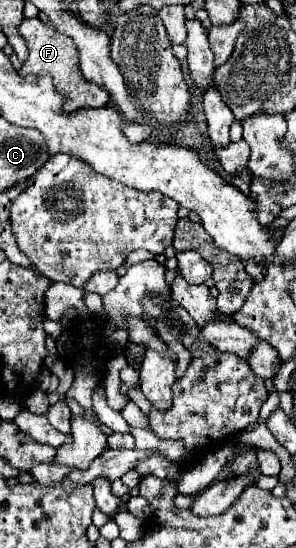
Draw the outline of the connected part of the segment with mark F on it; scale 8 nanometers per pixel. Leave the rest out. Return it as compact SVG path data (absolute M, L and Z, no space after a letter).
M24 19L18 27L20 35L24 37L26 45L28 45L28 59L20 69L20 75L50 75L54 79L54 89L58 93L62 93L62 97L66 97L62 111L64 113L72 113L78 111L80 107L102 107L108 105L110 97L108 93L98 87L96 83L90 83L82 77L80 67L78 67L78 51L74 47L74 41L70 37L64 37L56 31L52 31L48 25L44 25L40 19Z

